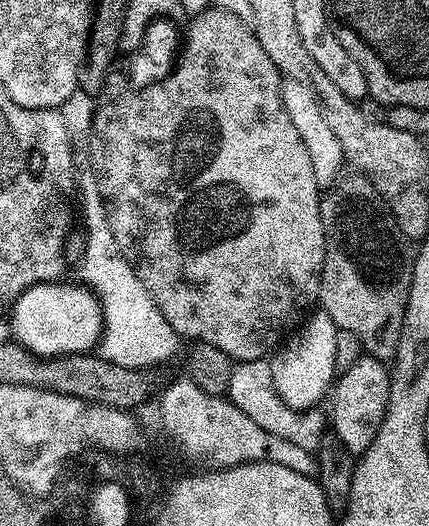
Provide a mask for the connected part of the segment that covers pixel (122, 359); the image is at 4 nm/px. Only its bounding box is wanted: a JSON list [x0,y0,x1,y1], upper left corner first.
[79,174,177,367]

